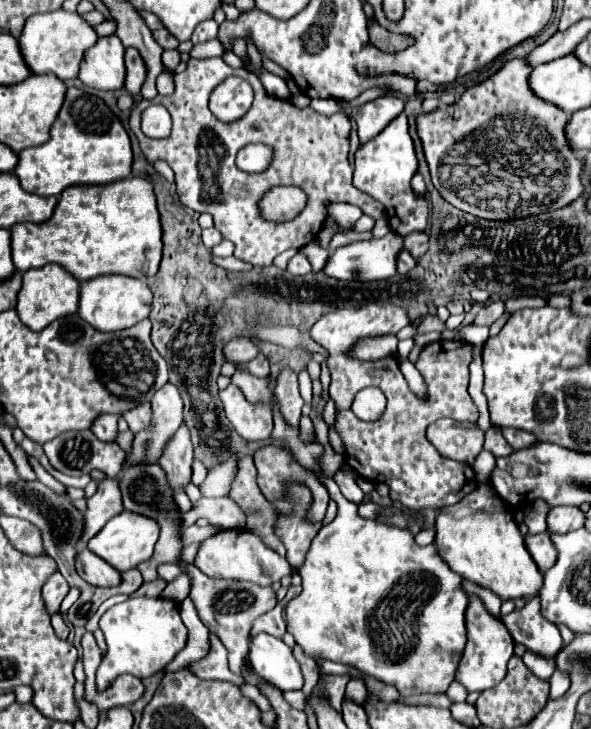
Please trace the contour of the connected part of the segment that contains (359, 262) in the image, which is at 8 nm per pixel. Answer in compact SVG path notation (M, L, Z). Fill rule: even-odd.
M389 232L383 238L357 240L357 242L337 248L329 256L327 264L323 266L323 274L337 278L337 280L361 280L361 282L387 280L397 274L397 256L401 250L403 250L403 238L399 238L399 234L395 234L395 232Z

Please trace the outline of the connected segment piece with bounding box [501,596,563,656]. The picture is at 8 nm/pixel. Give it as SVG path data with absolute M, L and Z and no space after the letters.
M535 596L525 602L523 608L513 610L501 618L515 642L523 644L535 654L555 656L555 650L563 646L561 634L553 622L541 614L541 598Z

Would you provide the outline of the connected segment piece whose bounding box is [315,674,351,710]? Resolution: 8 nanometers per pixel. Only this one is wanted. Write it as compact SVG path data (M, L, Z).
M343 674L343 676L325 676L321 678L321 682L315 686L315 692L325 692L329 696L329 702L335 710L339 710L341 706L341 700L345 696L345 686L347 682L351 680L349 674Z

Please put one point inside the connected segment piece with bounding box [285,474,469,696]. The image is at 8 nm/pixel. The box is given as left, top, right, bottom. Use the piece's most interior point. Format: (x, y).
(373, 599)

